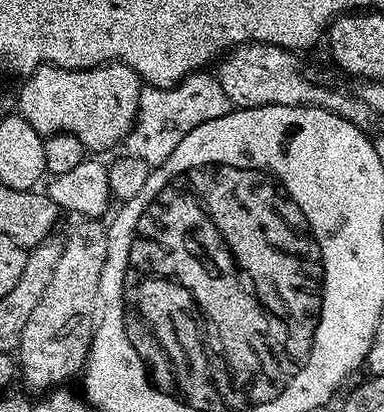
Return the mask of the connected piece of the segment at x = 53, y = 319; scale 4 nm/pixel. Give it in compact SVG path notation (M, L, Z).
M81 219L78 225L64 238L63 255L55 267L55 276L43 291L43 299L35 306L35 311L27 319L27 327L23 327L23 339L19 350L19 377L25 380L26 390L34 389L37 395L50 389L56 389L69 383L73 376L80 374L89 360L89 348L93 342L93 330L99 317L99 294L103 263L107 263L107 239L109 230L101 219Z

